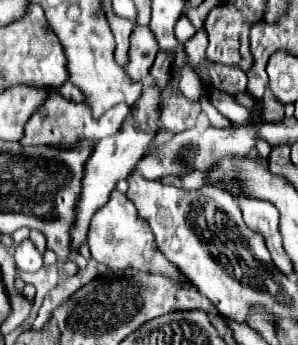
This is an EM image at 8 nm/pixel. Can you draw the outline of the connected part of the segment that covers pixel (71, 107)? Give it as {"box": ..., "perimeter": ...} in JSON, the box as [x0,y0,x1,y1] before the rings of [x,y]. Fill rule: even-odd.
{"box":[21,91,131,149],"perimeter":[[[53,91],[45,103],[28,119],[27,125],[25,125],[25,137],[21,139],[21,145],[49,145],[49,147],[67,149],[67,147],[73,147],[79,140],[101,139],[101,137],[117,133],[129,113],[131,113],[131,107],[123,103],[123,105],[109,109],[101,119],[93,119],[87,105],[71,103],[61,93]]]}

